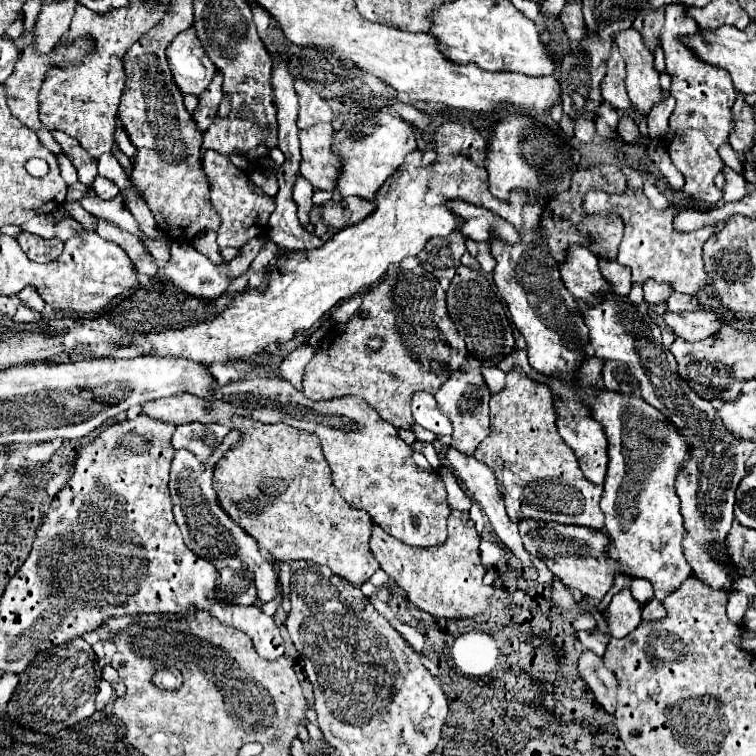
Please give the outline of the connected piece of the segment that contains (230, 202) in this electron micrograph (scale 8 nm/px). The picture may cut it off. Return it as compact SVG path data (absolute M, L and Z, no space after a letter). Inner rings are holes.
M213 151L205 153L203 171L205 171L205 175L209 179L209 187L211 187L211 205L221 215L221 227L217 231L219 233L219 237L217 237L219 247L241 247L251 237L261 235L261 233L267 231L267 221L269 221L269 215L273 211L271 199L255 195L251 191L249 179L245 177L243 171L233 167L231 161L225 155L213 153Z

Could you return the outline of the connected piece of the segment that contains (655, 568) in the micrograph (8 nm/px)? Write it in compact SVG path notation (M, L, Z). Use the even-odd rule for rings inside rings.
M603 391L589 395L585 403L593 407L593 417L605 427L605 435L609 437L609 469L601 499L605 533L609 533L613 541L609 555L625 565L625 573L631 577L649 579L655 587L655 597L663 601L691 575L681 553L685 527L675 491L675 481L691 457L691 445L661 411L641 397Z

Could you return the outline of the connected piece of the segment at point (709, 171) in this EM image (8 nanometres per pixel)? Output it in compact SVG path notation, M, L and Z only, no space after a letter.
M669 5L665 11L665 25L661 29L661 47L665 51L667 73L671 75L671 95L677 105L673 115L669 117L667 133L661 137L665 141L665 149L673 161L673 165L683 173L685 185L683 193L697 205L719 205L723 199L723 191L715 187L713 179L725 163L719 155L719 147L729 143L733 131L733 103L735 103L735 87L725 69L717 65L709 65L701 61L693 49L689 49L681 39L697 33L699 25L695 19L685 15L683 5Z

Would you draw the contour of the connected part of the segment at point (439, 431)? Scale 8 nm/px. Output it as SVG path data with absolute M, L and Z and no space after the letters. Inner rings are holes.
M419 391L413 395L413 417L415 417L415 423L433 431L437 437L449 437L451 435L449 419L437 407L435 397L427 391Z

